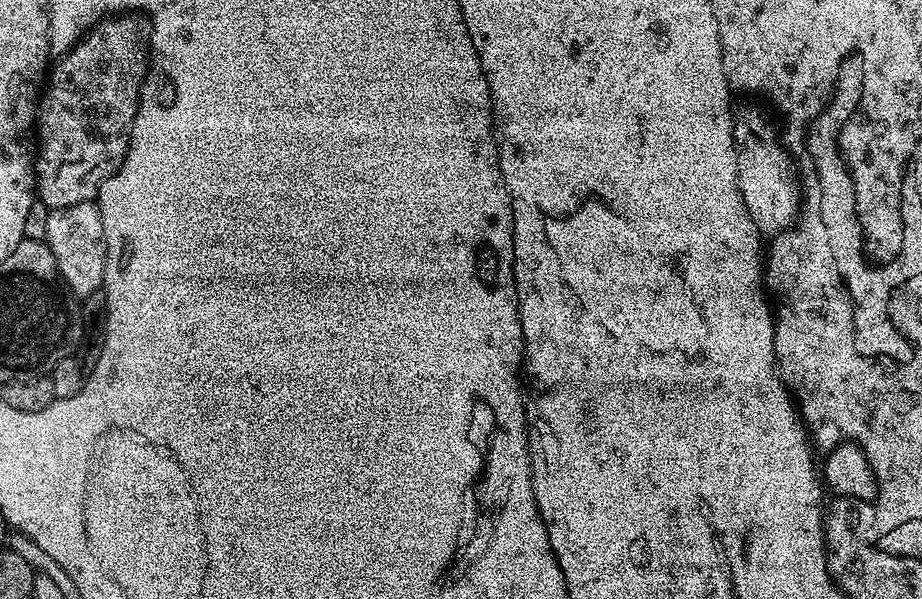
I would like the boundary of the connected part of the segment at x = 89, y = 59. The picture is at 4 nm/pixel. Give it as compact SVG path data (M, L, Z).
M105 18L99 21L99 23L97 23L95 27L93 27L91 31L87 33L87 35L85 35L83 38L76 41L75 46L73 46L73 48L69 50L69 52L63 53L63 55L59 57L60 65L57 66L56 72L60 76L68 76L68 77L66 77L65 80L62 81L61 84L58 85L57 88L54 89L53 92L50 93L48 96L48 109L46 109L45 112L43 109L42 123L39 125L39 128L41 127L40 128L40 152L38 148L38 155L35 157L35 160L34 160L34 192L35 192L35 195L38 197L38 200L44 203L46 207L49 208L49 210L53 208L65 208L66 206L72 206L74 204L86 204L86 203L95 201L97 197L99 197L100 195L100 188L106 182L106 178L110 178L111 176L113 176L115 172L117 172L117 170L119 170L120 168L123 168L124 166L124 155L127 154L127 152L129 151L128 141L130 139L130 133L132 130L132 119L136 117L136 112L138 109L138 101L140 99L140 85L144 83L144 76L146 75L146 73L148 73L148 57L149 57L149 53L147 51L144 52L144 44L142 41L140 41L139 34L136 33L136 30L132 26L131 22L124 19L128 19L128 18Z

